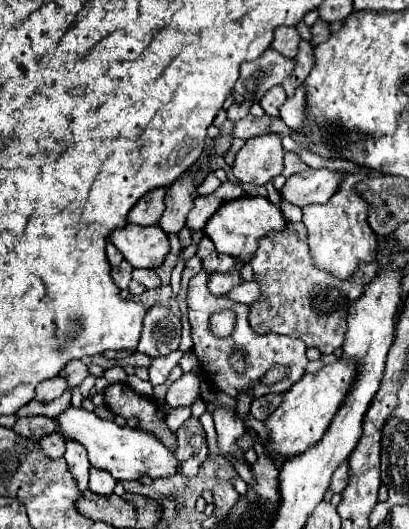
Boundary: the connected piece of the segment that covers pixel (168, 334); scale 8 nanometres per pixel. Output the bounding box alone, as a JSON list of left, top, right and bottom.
[138,305,180,357]

